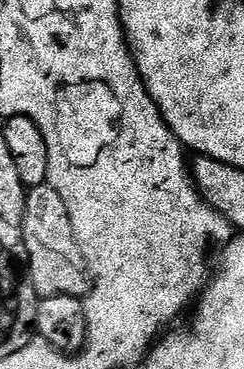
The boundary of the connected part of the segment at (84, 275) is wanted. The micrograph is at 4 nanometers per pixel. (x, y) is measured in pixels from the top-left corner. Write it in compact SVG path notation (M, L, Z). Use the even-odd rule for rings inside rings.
M45 182L27 191L23 214L23 240L29 261L29 273L33 289L39 299L58 295L86 297L91 292L91 270L75 240L73 225L69 221L69 209L61 201L61 193Z

